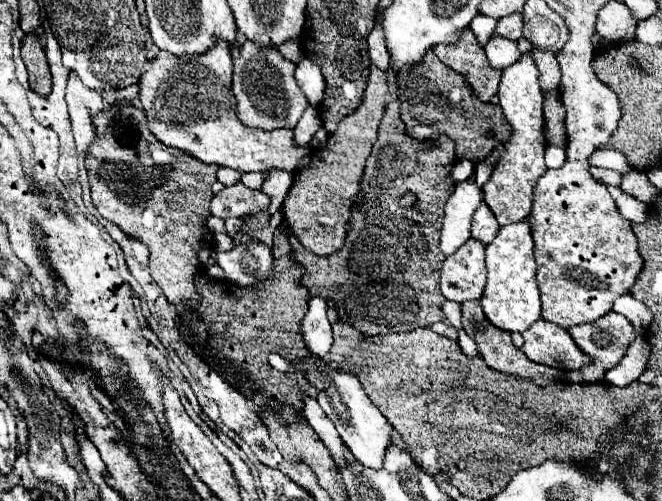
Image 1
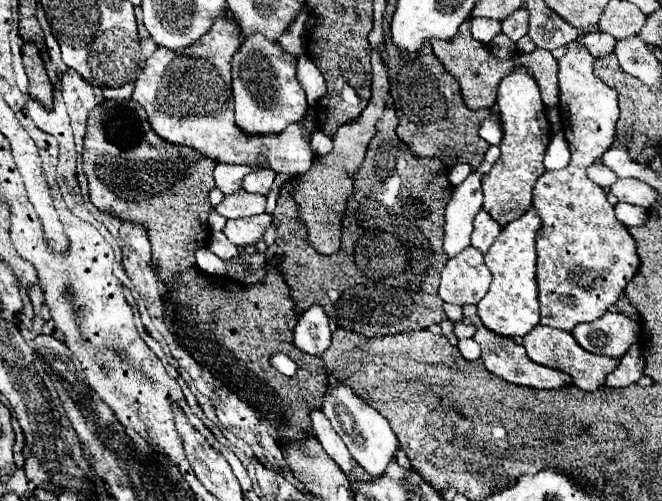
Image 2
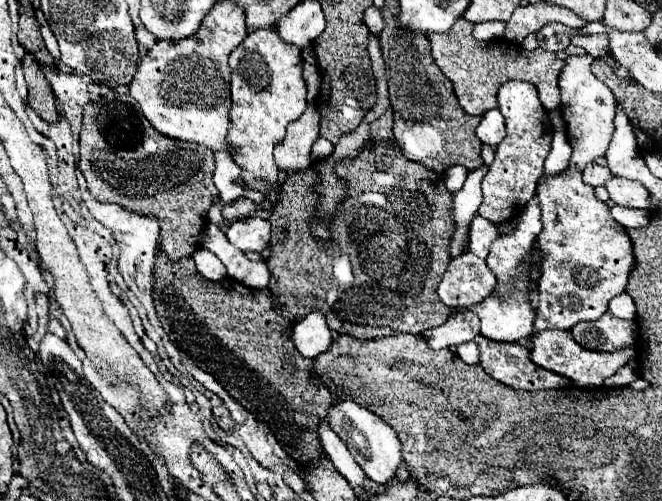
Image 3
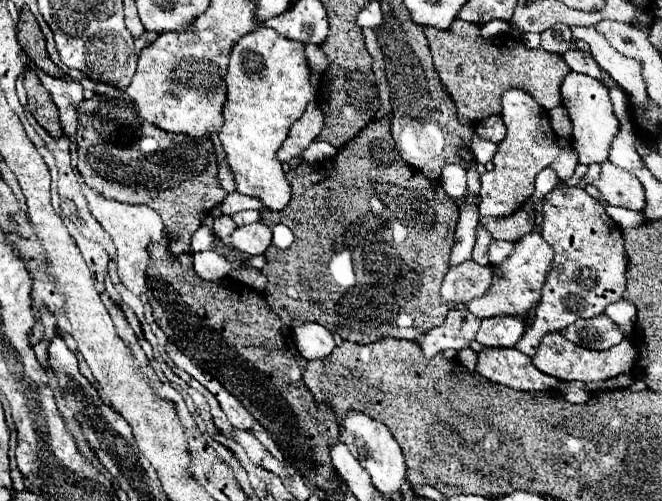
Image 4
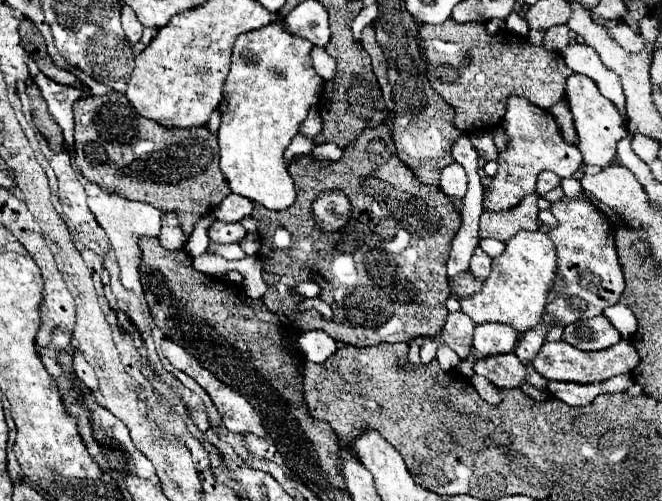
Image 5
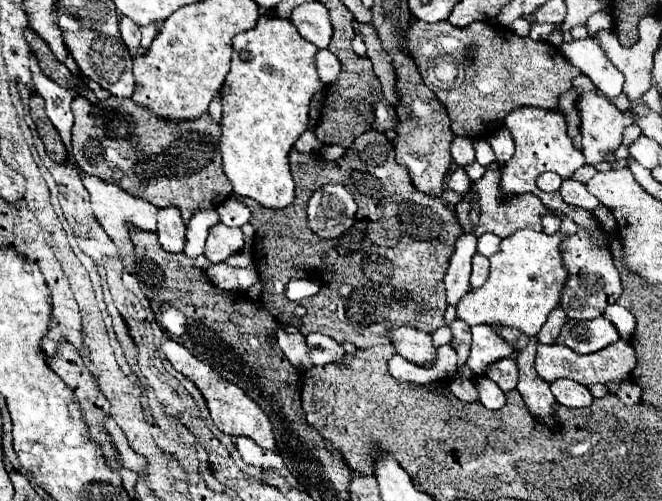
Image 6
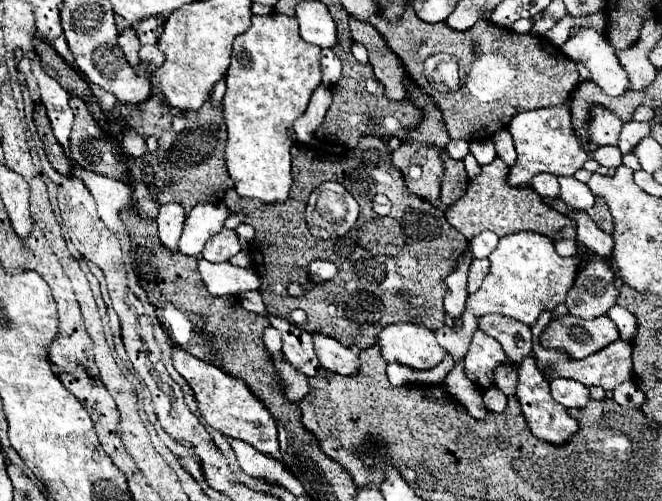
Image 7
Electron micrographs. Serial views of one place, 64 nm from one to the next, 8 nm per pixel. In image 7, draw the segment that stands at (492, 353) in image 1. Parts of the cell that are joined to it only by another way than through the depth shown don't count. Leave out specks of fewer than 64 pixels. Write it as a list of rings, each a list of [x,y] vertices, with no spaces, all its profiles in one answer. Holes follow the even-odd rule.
[[[500,364],[494,372],[494,384],[506,394],[512,396],[516,392],[516,384],[518,384],[518,372],[512,364]]]

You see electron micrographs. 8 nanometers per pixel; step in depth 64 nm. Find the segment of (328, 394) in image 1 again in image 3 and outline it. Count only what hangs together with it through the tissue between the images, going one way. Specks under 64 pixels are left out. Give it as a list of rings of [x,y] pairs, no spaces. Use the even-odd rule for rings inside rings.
[[[340,398],[330,406],[328,422],[332,430],[344,440],[350,454],[354,456],[354,460],[360,464],[364,472],[380,472],[380,484],[386,484],[396,474],[400,460],[402,460],[400,442],[398,442],[396,432],[380,416],[376,416],[368,408],[362,408],[354,400]]]

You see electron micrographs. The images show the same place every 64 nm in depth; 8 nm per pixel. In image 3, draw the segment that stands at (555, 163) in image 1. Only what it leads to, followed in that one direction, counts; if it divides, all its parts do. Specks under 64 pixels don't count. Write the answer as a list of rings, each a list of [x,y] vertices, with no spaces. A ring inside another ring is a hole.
[[[554,132],[552,150],[546,158],[544,174],[558,174],[564,168],[568,168],[568,162],[570,162],[570,144],[566,140],[566,134],[564,132]]]

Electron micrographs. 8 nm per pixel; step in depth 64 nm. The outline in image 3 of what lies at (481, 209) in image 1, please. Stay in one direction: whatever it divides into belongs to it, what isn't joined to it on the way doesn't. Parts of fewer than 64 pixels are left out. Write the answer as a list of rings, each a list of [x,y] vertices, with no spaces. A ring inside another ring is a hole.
[[[476,216],[472,220],[472,224],[470,224],[470,250],[476,256],[486,258],[488,250],[490,250],[490,244],[496,240],[496,236],[500,236],[496,224],[490,222],[490,220],[484,220],[480,216]]]

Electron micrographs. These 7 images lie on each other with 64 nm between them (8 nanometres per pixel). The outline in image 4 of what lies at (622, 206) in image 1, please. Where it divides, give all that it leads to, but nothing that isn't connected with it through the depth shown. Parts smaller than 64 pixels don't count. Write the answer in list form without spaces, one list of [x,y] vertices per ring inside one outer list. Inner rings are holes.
[[[606,204],[606,212],[620,228],[638,228],[638,226],[646,224],[644,212],[630,212],[630,210],[624,210],[624,208],[610,206],[610,204]]]

